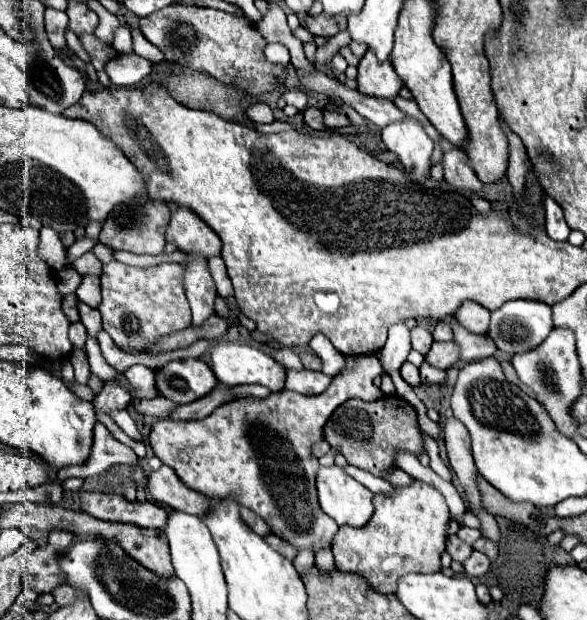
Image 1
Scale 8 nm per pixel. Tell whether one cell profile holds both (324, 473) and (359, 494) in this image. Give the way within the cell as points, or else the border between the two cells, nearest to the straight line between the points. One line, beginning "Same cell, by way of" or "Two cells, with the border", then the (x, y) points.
Same cell, by way of (356, 495)

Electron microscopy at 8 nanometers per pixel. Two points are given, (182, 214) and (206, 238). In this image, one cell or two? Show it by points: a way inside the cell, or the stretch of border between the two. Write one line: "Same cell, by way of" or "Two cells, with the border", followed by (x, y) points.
Same cell, by way of (193, 228)

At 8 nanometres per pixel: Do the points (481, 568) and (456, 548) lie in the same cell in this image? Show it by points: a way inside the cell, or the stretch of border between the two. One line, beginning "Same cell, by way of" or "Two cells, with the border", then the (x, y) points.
Two cells, with the border (460, 566), (463, 561), (466, 561), (468, 559), (468, 556), (471, 556), (471, 553), (474, 550)

